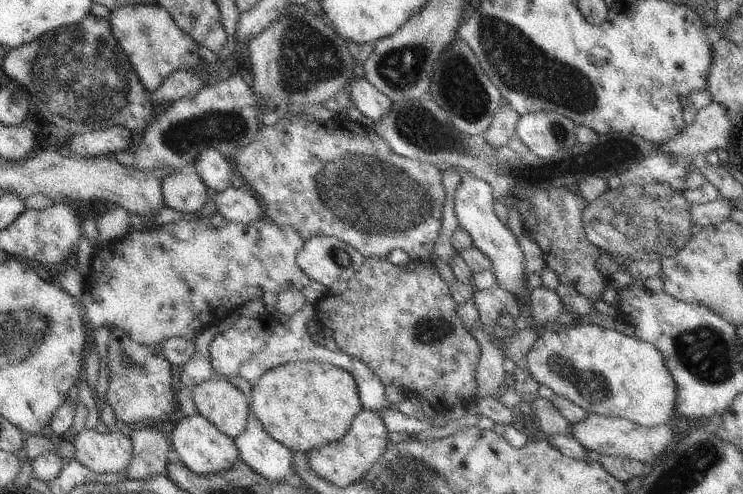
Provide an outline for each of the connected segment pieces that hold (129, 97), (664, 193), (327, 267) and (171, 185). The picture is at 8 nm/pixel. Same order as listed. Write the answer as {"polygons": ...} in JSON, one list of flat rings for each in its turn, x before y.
{"polygons":[[[90,13,80,24,54,28,24,46,6,51,8,56,2,68,10,76,9,80,16,81,28,92,29,97,38,102,38,110,48,122,66,128,76,135,124,126,132,133,132,142,127,150,132,152,136,146,140,146,144,132,154,122,152,113,156,103,140,82,126,52,114,38,108,21]],[[668,184,626,185,616,190,606,191,602,196,588,203,583,212,582,224,588,240,613,257,620,255,632,258,634,261,662,261,664,258,674,256,693,237,690,232,692,230,690,206,684,195,676,192]],[[315,236,302,243,301,251,297,256,296,264,311,281,323,284,327,289,336,282,352,280,362,265,365,257,354,247,334,238,334,236]],[[177,169,162,181,162,202,187,217,192,217,208,202,208,188,193,169]]]}

